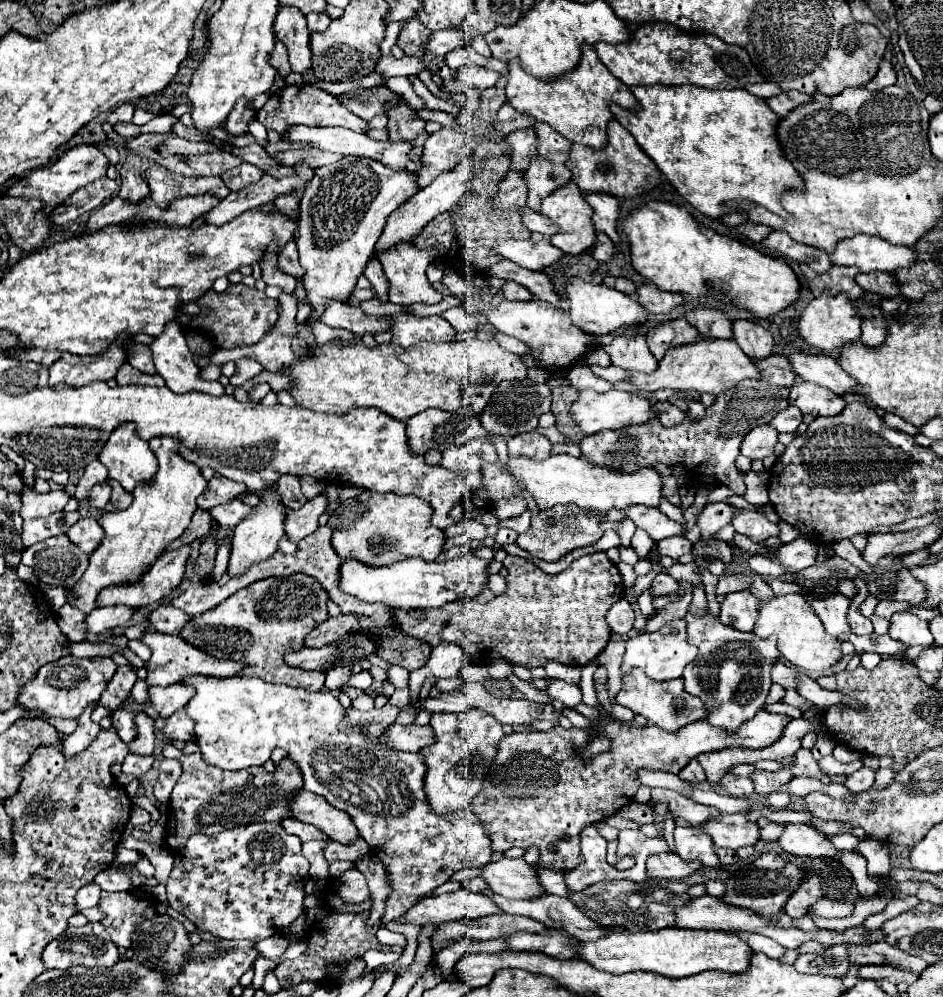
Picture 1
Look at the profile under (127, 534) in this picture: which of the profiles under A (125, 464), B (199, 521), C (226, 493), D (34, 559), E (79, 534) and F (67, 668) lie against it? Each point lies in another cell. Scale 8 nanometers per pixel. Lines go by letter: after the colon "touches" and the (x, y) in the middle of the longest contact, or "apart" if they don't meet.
A: touches (156, 469)
B: touches (182, 531)
C: touches (200, 494)
D: touches (84, 571)
E: touches (102, 537)
F: apart

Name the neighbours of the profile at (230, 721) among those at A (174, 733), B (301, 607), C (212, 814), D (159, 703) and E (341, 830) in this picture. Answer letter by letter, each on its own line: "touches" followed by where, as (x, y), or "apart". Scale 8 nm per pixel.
A: touches (192, 720)
B: touches (277, 683)
C: touches (226, 768)
D: touches (193, 694)
E: touches (337, 807)

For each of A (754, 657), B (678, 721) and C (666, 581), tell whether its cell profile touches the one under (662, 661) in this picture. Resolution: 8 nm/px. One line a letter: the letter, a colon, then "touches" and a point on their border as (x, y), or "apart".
A: touches (689, 643)
B: touches (649, 676)
C: apart

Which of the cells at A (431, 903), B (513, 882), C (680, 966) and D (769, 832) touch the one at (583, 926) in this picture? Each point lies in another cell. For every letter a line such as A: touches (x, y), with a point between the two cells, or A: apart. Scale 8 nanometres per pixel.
A: touches (492, 901)
B: touches (514, 898)
C: touches (600, 937)
D: apart

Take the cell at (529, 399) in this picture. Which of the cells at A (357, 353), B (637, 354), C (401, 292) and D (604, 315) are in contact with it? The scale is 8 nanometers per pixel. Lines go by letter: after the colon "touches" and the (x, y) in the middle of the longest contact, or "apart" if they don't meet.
A: touches (495, 390)
B: apart
C: apart
D: apart

